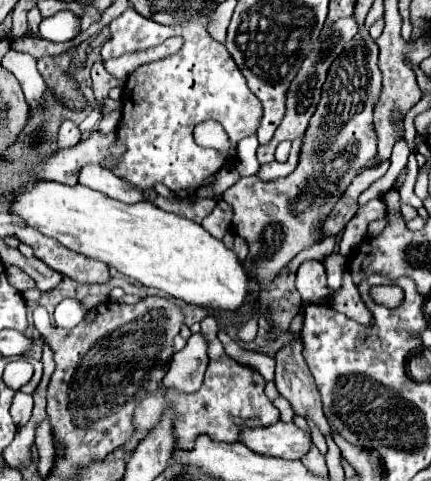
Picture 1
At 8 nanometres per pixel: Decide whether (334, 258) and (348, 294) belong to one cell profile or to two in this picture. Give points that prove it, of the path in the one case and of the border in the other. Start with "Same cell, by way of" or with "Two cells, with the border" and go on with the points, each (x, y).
Two cells, with the border (335, 292), (338, 291), (338, 289), (342, 288), (343, 276), (347, 270)

